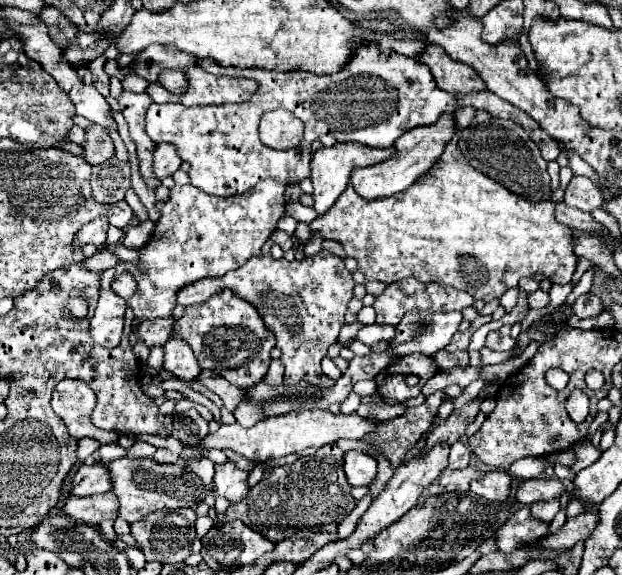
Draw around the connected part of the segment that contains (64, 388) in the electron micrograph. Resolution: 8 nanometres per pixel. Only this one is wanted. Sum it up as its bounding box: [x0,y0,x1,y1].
[52,379,120,443]

